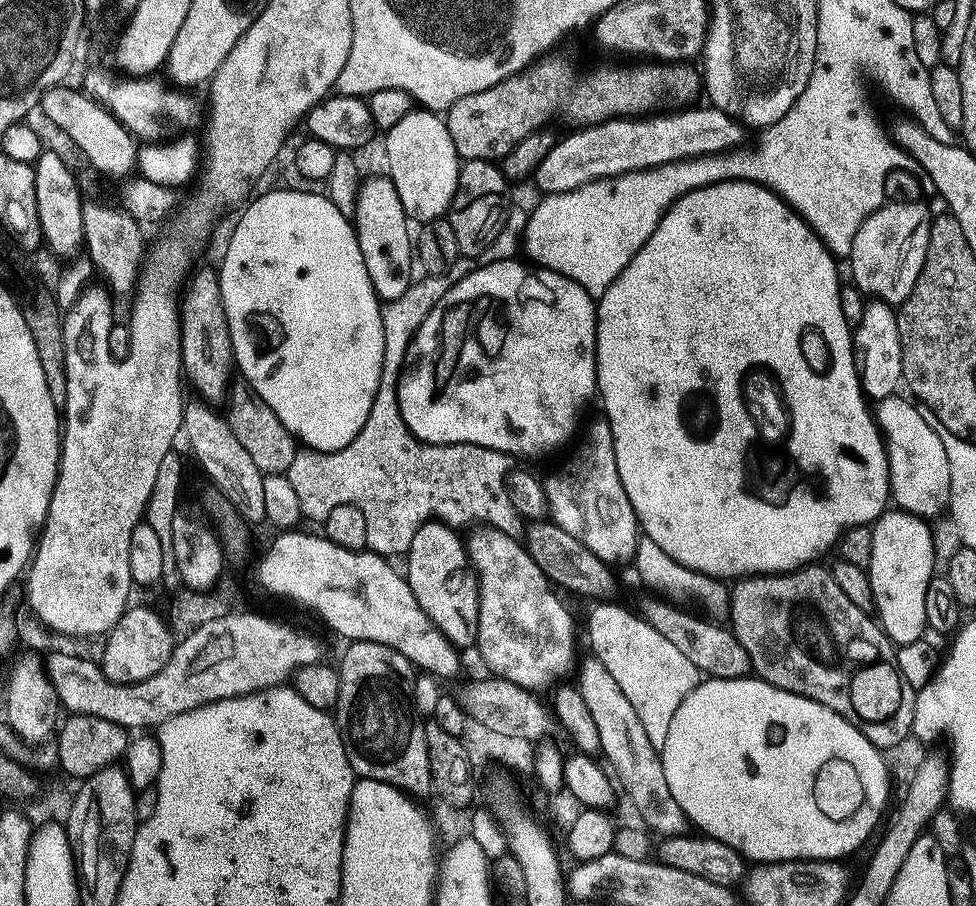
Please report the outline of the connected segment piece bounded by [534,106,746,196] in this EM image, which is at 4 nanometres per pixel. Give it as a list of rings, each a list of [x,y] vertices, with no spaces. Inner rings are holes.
[[[705,106],[692,108],[689,112],[676,112],[673,116],[660,115],[607,120],[604,124],[572,130],[565,140],[564,137],[557,139],[544,161],[537,166],[534,184],[541,188],[541,193],[561,196],[595,180],[609,180],[703,156],[721,156],[724,152],[745,147],[745,125],[717,108]]]

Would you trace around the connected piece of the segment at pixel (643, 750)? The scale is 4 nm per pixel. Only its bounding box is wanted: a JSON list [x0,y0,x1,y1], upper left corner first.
[578,658,689,838]

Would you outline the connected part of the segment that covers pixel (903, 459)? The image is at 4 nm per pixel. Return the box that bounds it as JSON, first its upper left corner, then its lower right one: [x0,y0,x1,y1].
[874,395,950,522]

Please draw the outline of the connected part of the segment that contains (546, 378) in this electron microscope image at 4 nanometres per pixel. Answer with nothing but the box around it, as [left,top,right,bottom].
[396,259,598,460]

